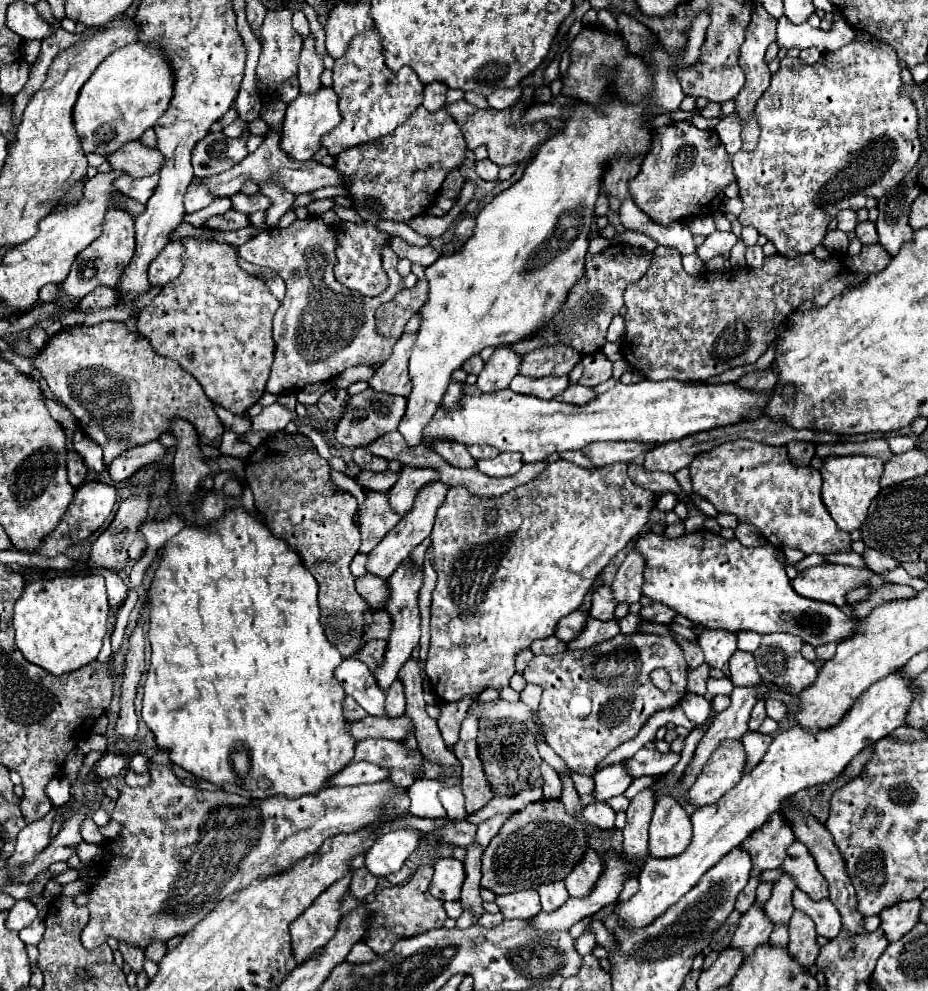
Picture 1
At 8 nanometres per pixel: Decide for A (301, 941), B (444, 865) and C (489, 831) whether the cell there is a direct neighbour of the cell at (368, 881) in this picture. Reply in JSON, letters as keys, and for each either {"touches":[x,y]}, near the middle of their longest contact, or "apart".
{"A":{"touches":[350,881]},"B":"apart","C":"apart"}

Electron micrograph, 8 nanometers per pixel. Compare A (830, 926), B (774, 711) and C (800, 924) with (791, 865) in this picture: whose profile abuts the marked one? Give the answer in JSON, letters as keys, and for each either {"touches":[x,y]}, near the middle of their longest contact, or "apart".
{"A":{"touches":[809,895]},"B":"apart","C":"apart"}

